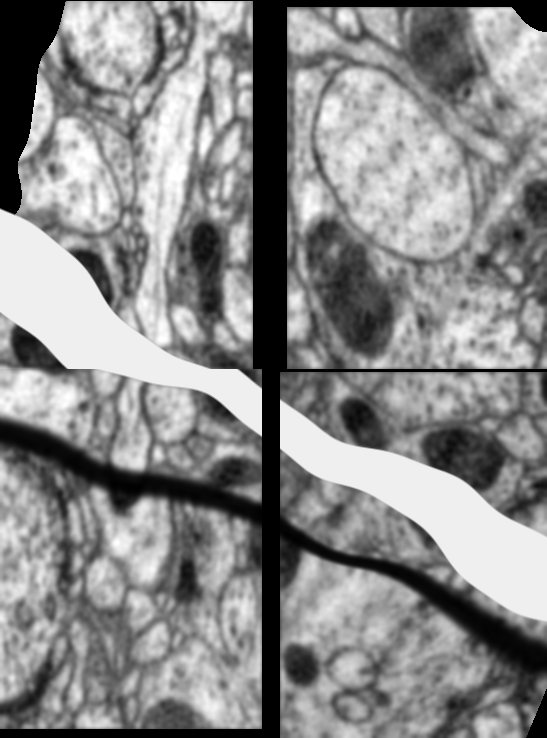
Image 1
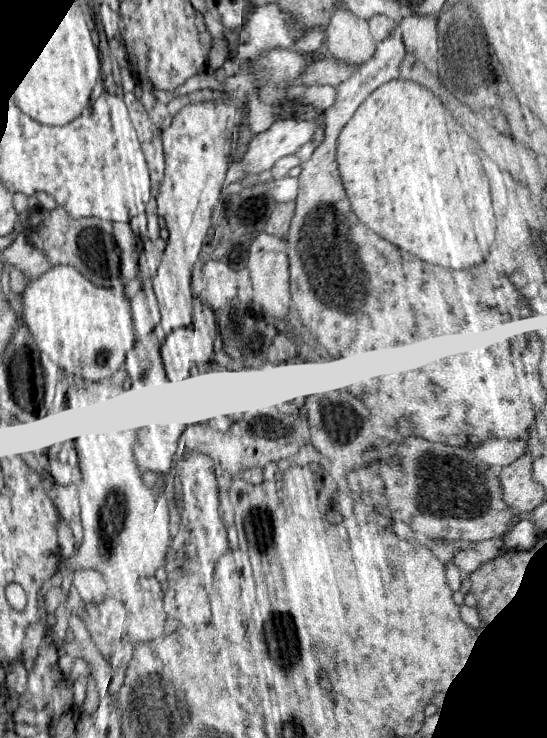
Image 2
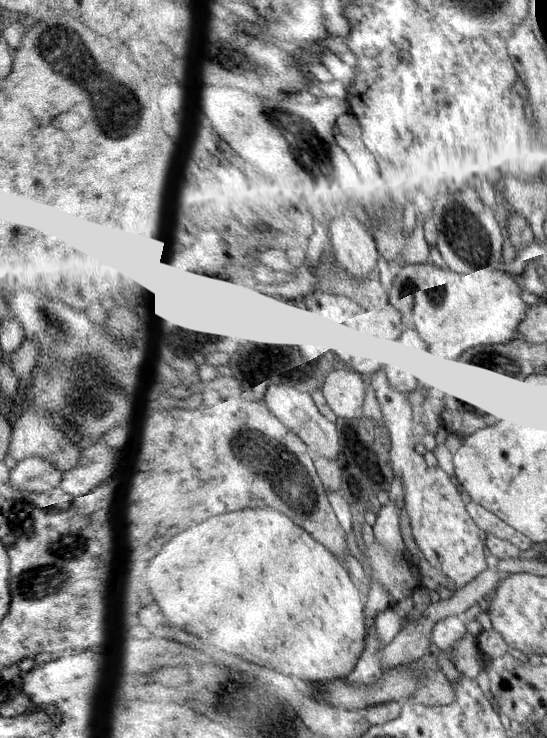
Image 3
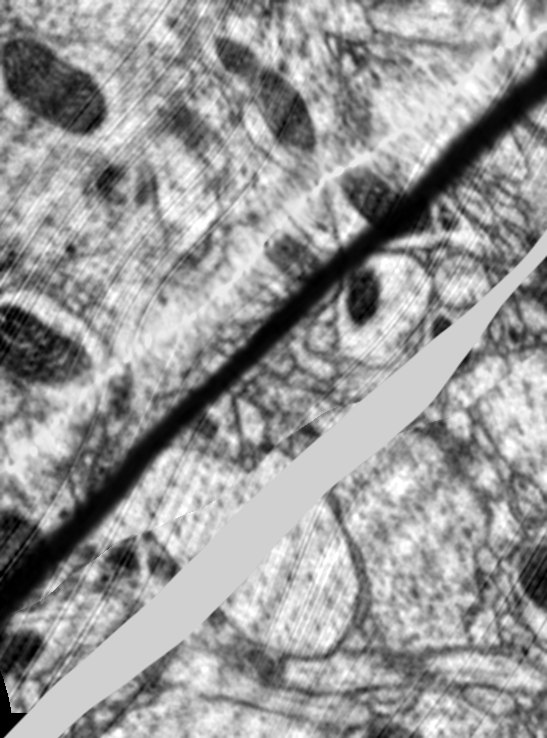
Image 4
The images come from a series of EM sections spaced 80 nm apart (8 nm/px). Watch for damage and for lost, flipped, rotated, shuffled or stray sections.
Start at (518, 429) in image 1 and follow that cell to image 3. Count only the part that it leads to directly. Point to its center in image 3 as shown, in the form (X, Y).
(30, 436)

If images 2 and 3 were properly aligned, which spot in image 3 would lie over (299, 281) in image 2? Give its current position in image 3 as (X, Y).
(281, 431)

